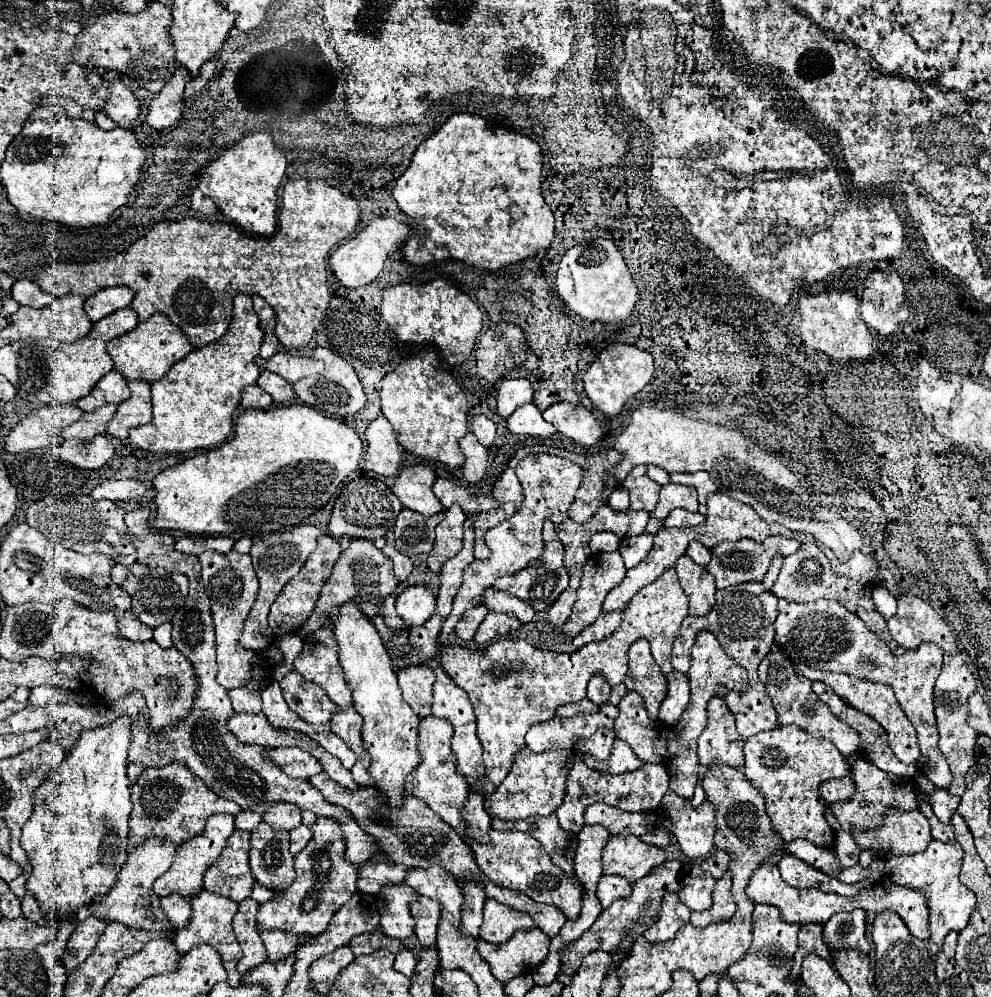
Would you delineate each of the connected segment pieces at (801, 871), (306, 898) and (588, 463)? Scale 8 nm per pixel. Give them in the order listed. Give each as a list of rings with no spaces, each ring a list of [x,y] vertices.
[[[785,854],[783,860],[779,862],[779,870],[781,870],[781,878],[789,884],[789,886],[795,886],[795,888],[815,888],[815,890],[821,890],[821,892],[832,892],[840,894],[842,896],[853,896],[853,894],[859,894],[859,890],[867,890],[875,884],[873,878],[865,878],[865,880],[859,880],[855,884],[845,884],[836,877],[827,876],[827,874],[805,864],[803,860],[791,856],[791,854]]]
[[[323,816],[323,818],[317,818],[317,822],[311,826],[311,830],[313,830],[313,838],[307,842],[307,848],[295,856],[295,872],[297,872],[295,882],[287,890],[277,892],[275,900],[261,904],[259,914],[257,914],[257,924],[261,928],[279,928],[279,930],[289,930],[293,934],[319,934],[327,928],[333,914],[345,902],[349,902],[349,898],[357,892],[359,866],[345,860],[345,838],[343,838],[339,822]]]
[[[605,450],[601,454],[575,454],[575,464],[585,470],[585,482],[577,490],[573,504],[569,506],[569,518],[583,524],[593,518],[597,508],[605,506],[609,496],[621,486],[613,468],[623,460],[617,450]]]

